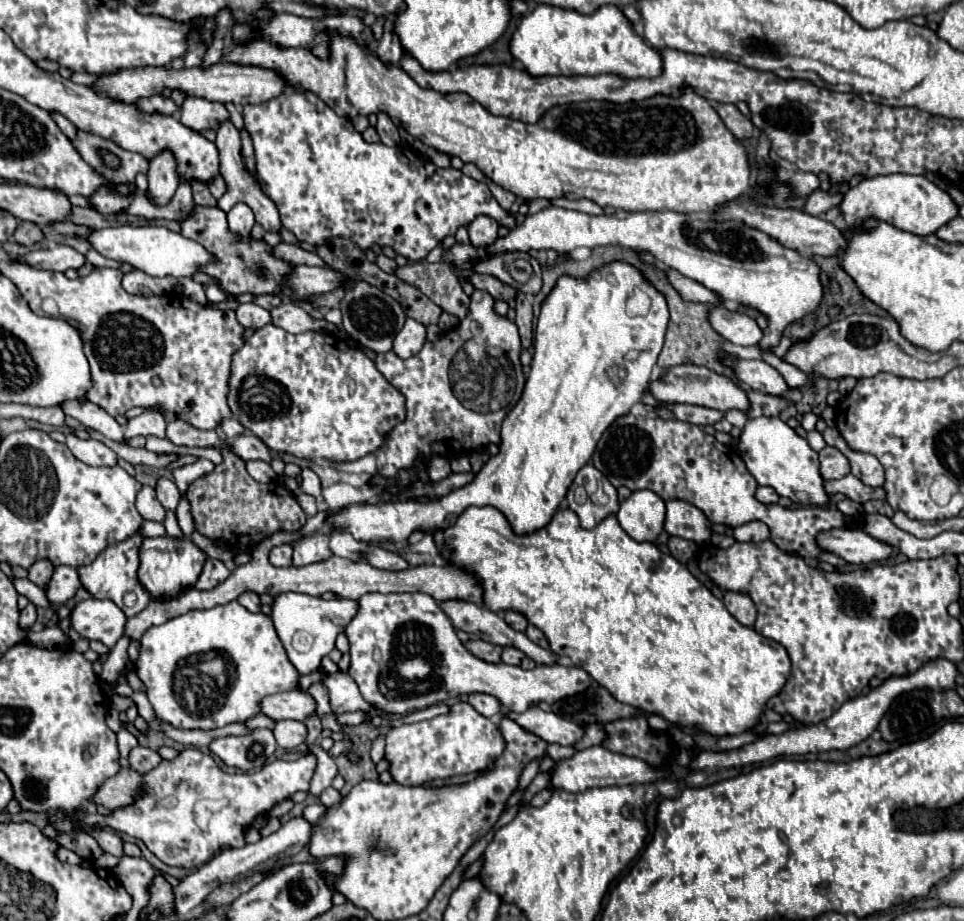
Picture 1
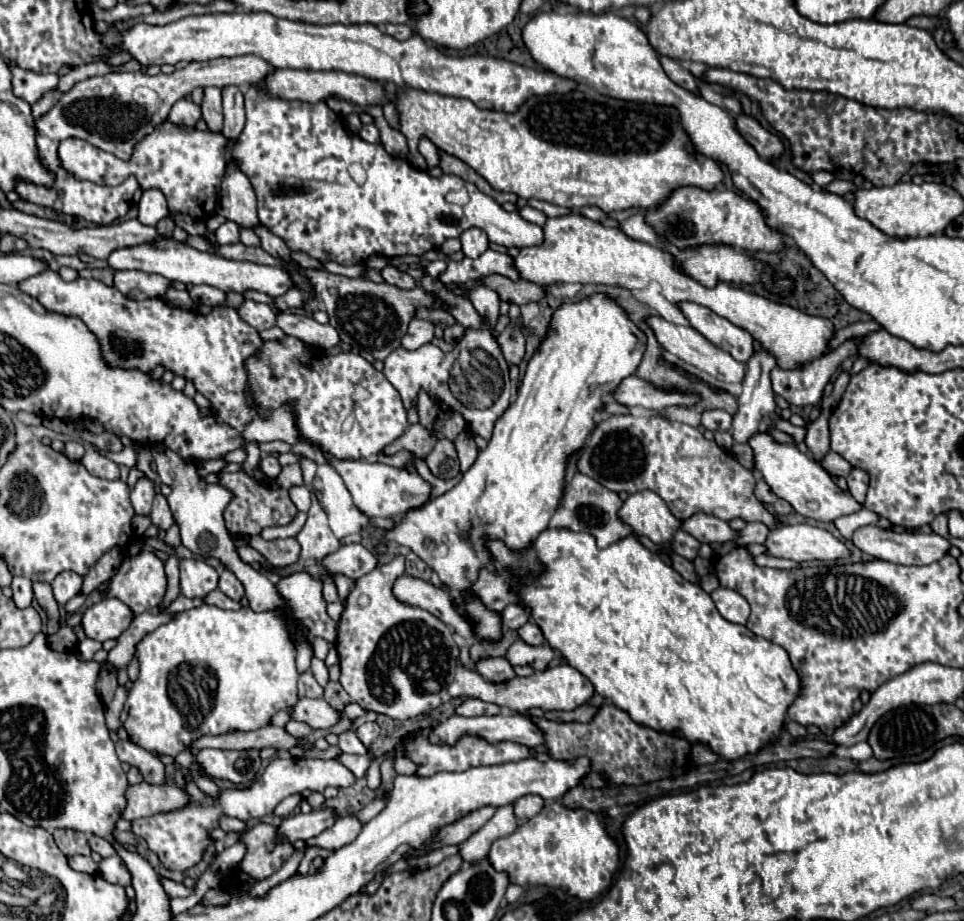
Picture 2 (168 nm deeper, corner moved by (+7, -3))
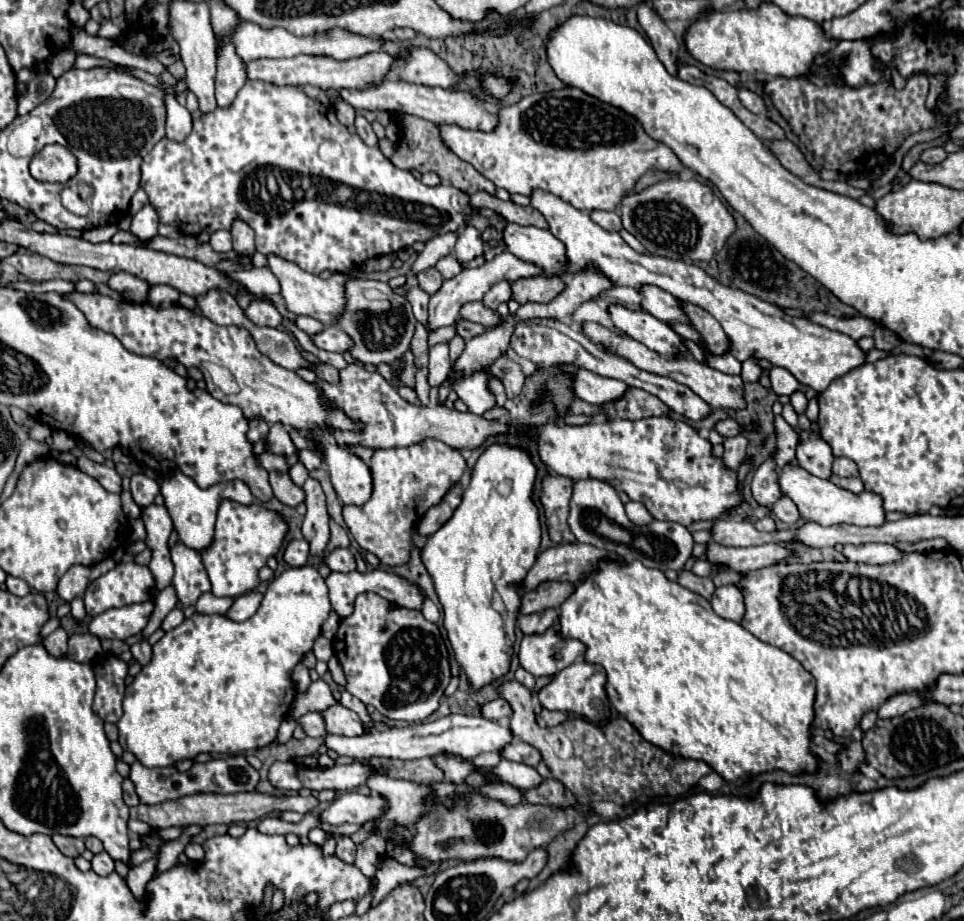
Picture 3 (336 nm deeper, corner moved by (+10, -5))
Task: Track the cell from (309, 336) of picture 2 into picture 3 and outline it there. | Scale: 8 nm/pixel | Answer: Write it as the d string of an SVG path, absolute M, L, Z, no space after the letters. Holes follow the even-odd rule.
M327 326L319 336L313 336L313 342L323 350L339 354L345 354L353 348L353 340L339 326Z

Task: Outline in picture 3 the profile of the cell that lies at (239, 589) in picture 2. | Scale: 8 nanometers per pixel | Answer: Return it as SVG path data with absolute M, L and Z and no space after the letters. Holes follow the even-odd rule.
M221 500L217 510L213 542L201 552L215 596L237 598L259 586L259 570L271 556L281 550L289 526L279 512L267 510L259 504L239 504L233 500Z

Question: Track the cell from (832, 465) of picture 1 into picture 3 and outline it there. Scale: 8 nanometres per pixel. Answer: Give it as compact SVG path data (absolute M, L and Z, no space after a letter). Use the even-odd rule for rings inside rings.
M835 458L833 474L837 474L837 476L859 476L859 468L849 458Z

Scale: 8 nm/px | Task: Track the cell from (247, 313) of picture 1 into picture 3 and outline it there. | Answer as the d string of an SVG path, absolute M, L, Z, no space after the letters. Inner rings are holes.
M253 300L249 304L249 308L245 310L245 314L257 326L273 326L275 328L275 326L279 326L283 322L283 318L277 312L277 308L273 304L261 302L261 300Z

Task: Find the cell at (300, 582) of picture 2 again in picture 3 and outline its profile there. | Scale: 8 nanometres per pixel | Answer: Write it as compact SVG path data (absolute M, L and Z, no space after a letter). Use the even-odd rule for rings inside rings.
M301 566L277 574L257 614L245 622L233 622L221 614L193 614L153 646L151 662L127 686L123 716L117 722L119 744L149 768L173 766L179 760L195 758L203 752L239 754L273 744L279 724L289 716L289 706L295 698L291 672L311 652L329 612L331 604L325 580L313 566Z

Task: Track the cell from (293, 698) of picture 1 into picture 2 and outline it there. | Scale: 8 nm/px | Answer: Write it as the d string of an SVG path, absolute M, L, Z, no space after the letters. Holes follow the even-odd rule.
M300 698L300 700L292 706L292 720L306 722L310 728L328 730L332 724L336 724L338 712L332 710L322 698L318 698L318 700Z

